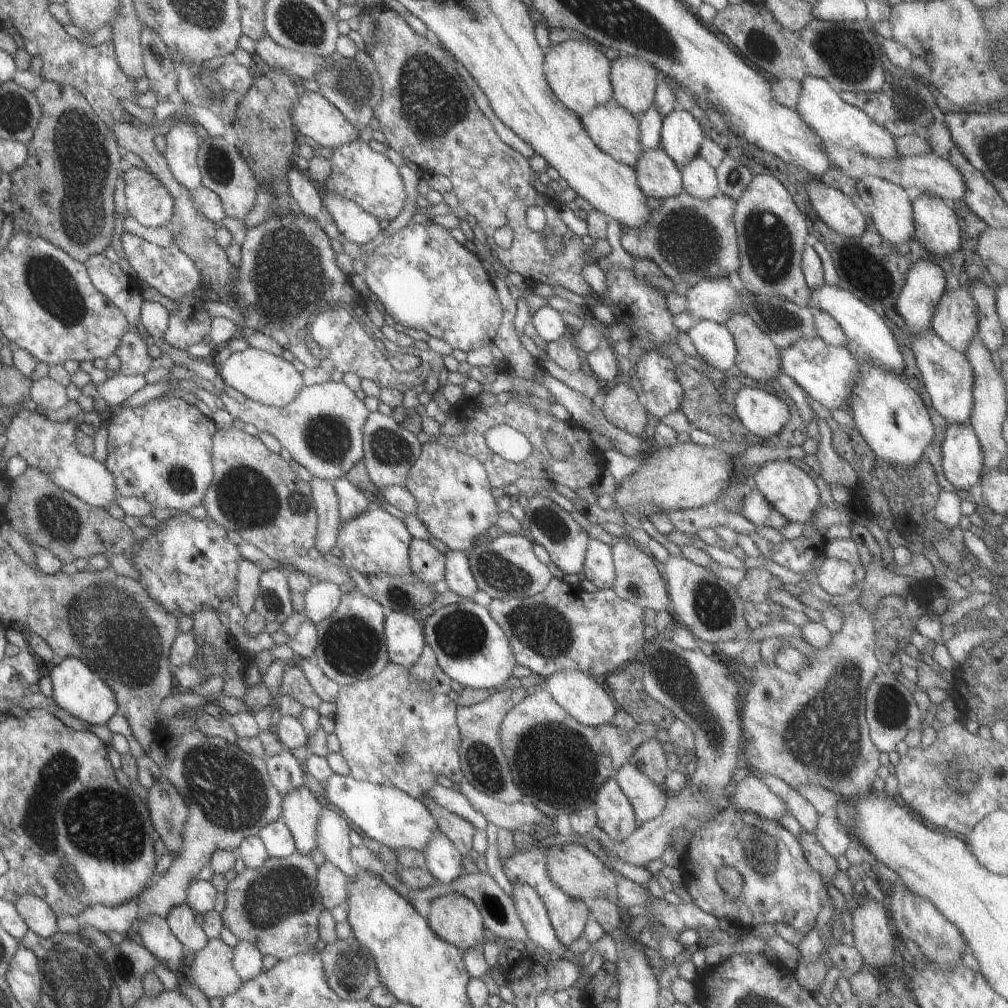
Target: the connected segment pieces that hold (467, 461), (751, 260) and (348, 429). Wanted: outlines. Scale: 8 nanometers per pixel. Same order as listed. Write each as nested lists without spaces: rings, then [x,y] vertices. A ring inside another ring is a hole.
[[[438,442],[421,445],[420,456],[413,462],[404,488],[418,504],[416,516],[422,520],[430,536],[440,540],[449,550],[464,551],[482,540],[498,520],[498,499],[492,494],[486,468],[472,456]]]
[[[754,176],[740,198],[735,200],[733,223],[740,250],[738,276],[754,296],[778,296],[800,308],[808,307],[809,288],[801,267],[801,258],[811,239],[805,215],[792,194],[774,176]]]
[[[344,381],[303,385],[300,394],[283,407],[268,406],[252,399],[239,402],[224,391],[220,397],[233,418],[274,436],[279,448],[288,450],[292,458],[313,477],[338,479],[364,458],[364,424],[371,412]]]

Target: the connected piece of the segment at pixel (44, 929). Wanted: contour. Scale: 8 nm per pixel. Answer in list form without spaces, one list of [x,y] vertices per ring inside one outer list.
[[[22,894],[14,900],[14,906],[29,930],[38,936],[48,937],[57,932],[57,916],[42,898]]]

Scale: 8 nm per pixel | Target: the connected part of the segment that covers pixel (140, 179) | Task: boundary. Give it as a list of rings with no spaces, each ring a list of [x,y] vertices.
[[[129,166],[124,174],[124,187],[119,192],[126,198],[126,215],[130,215],[132,220],[138,221],[138,224],[158,228],[166,226],[171,220],[175,206],[174,198],[148,169]]]

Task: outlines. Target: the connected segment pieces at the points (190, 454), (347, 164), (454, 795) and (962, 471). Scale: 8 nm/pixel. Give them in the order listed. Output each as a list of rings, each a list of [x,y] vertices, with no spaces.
[[[162,395],[144,405],[123,408],[110,417],[107,423],[108,454],[104,464],[114,476],[114,486],[119,495],[138,497],[153,508],[177,510],[180,513],[188,513],[201,504],[213,479],[212,445],[217,427],[211,418],[184,399]]]
[[[355,141],[334,147],[332,154],[326,154],[332,164],[328,180],[320,185],[322,192],[332,192],[336,196],[356,202],[362,210],[380,220],[394,220],[406,204],[405,186],[399,167],[394,165],[383,153],[375,152],[366,142]]]
[[[439,784],[438,786],[432,786],[430,790],[424,792],[423,796],[428,796],[430,800],[438,802],[448,812],[469,820],[470,824],[473,824],[476,830],[485,830],[488,825],[488,820],[484,814],[480,814],[480,812],[474,810],[470,806],[468,798],[462,796],[461,791],[456,791]]]
[[[947,424],[942,450],[946,480],[958,490],[970,490],[983,478],[982,444],[971,424]]]

